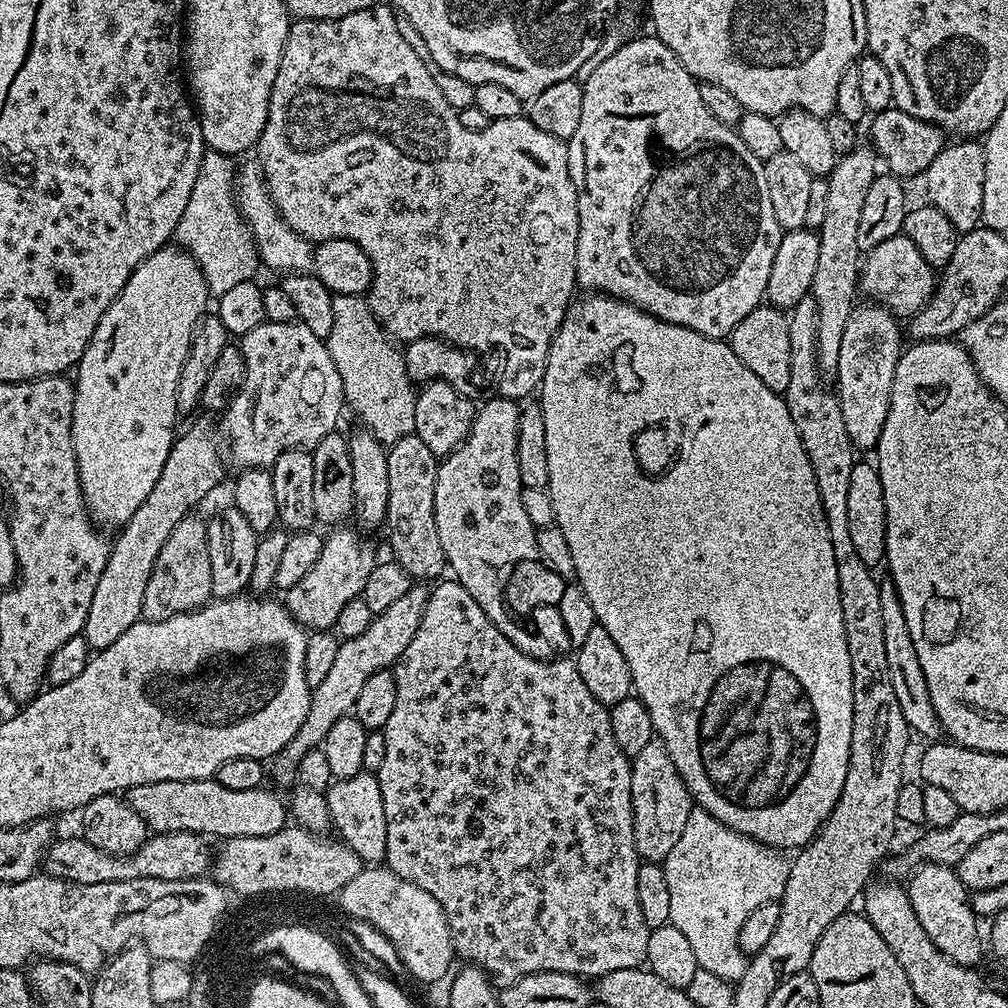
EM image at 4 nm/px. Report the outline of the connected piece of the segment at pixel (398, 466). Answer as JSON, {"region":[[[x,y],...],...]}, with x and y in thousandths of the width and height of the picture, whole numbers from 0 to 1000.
{"region":[[[413,432],[395,435],[385,444],[387,466],[387,490],[385,491],[385,540],[394,560],[410,573],[433,571],[441,566],[442,557],[438,546],[438,534],[435,534],[435,518],[431,518],[431,482],[435,453]]]}

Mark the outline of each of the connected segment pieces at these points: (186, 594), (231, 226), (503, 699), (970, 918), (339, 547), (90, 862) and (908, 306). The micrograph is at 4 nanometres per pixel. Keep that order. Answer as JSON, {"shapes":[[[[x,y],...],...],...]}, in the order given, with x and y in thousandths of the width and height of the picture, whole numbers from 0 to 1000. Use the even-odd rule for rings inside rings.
{"shapes":[[[[188,510],[173,522],[165,542],[149,565],[149,577],[145,577],[145,593],[141,593],[141,611],[145,615],[164,615],[182,607],[191,607],[211,594],[208,577],[208,546],[206,522],[194,510]]],[[[203,150],[196,177],[192,177],[192,187],[188,188],[188,200],[185,200],[185,208],[181,208],[173,235],[174,241],[196,260],[207,291],[214,296],[231,284],[251,277],[255,273],[254,266],[259,265],[250,229],[234,197],[232,180],[236,170],[230,162],[229,155]]],[[[463,593],[457,595],[433,595],[427,599],[427,615],[429,620],[418,626],[415,631],[415,641],[399,645],[399,649],[393,654],[391,670],[393,672],[393,691],[391,692],[391,704],[387,708],[387,716],[383,716],[380,722],[383,732],[383,753],[379,756],[375,767],[377,779],[379,780],[379,800],[383,800],[383,847],[381,848],[383,859],[395,871],[403,871],[403,875],[411,875],[411,879],[419,879],[423,887],[427,887],[437,896],[442,907],[442,915],[448,920],[448,938],[453,949],[456,948],[465,957],[479,960],[484,965],[489,977],[493,981],[506,978],[514,974],[522,966],[550,962],[569,966],[576,970],[594,970],[604,966],[607,962],[624,962],[625,959],[636,959],[642,953],[641,938],[643,938],[644,921],[641,919],[641,911],[637,911],[637,899],[633,899],[633,863],[637,856],[633,843],[629,839],[629,821],[627,819],[627,793],[625,792],[625,768],[627,767],[627,755],[613,740],[609,732],[609,724],[605,720],[604,699],[593,696],[589,688],[577,677],[577,669],[573,669],[573,661],[570,654],[553,653],[550,655],[535,655],[510,641],[486,613],[482,613],[482,605],[474,601],[474,597]]],[[[914,856],[910,861],[913,862],[906,867],[905,874],[900,874],[899,880],[903,899],[907,899],[907,907],[911,907],[911,915],[915,915],[915,923],[919,923],[923,935],[927,935],[927,938],[931,938],[931,942],[935,942],[935,946],[938,946],[938,950],[959,960],[971,957],[971,952],[976,948],[976,940],[978,944],[978,933],[977,930],[976,933],[972,930],[973,914],[966,907],[962,882],[952,874],[951,864],[939,857]]],[[[333,522],[329,529],[321,532],[319,550],[315,558],[304,568],[296,581],[288,581],[280,591],[280,598],[286,607],[303,625],[329,625],[335,617],[335,609],[343,597],[354,594],[367,573],[369,561],[374,559],[373,548],[345,522]]],[[[157,825],[148,828],[147,834],[140,841],[133,843],[128,849],[114,849],[105,847],[105,843],[97,843],[82,828],[63,829],[53,832],[48,838],[48,844],[44,846],[42,861],[47,868],[57,869],[69,875],[77,875],[85,879],[93,879],[97,875],[121,875],[129,871],[161,871],[162,873],[193,873],[201,870],[208,861],[208,841],[204,838],[203,830],[193,825]]],[[[899,233],[879,236],[875,244],[860,247],[855,258],[851,286],[862,299],[875,302],[891,315],[903,315],[920,302],[929,286],[931,274],[915,256],[911,244]]]]}

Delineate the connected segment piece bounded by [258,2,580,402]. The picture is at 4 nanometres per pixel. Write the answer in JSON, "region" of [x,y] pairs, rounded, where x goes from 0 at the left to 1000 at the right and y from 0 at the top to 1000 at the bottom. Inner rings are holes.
{"region":[[[374,2],[369,8],[351,10],[351,14],[343,14],[334,20],[300,20],[294,18],[287,23],[284,46],[280,50],[280,62],[276,62],[276,73],[272,77],[272,85],[268,89],[268,105],[266,106],[264,125],[260,129],[256,144],[258,163],[262,166],[260,168],[262,183],[266,186],[266,191],[272,200],[272,204],[278,209],[279,216],[284,220],[284,224],[288,224],[288,228],[299,232],[317,230],[315,232],[317,238],[339,236],[359,244],[363,256],[367,256],[369,261],[369,283],[365,285],[363,297],[367,308],[371,312],[371,315],[379,322],[381,328],[385,330],[390,338],[404,339],[414,337],[420,333],[435,333],[437,336],[442,337],[446,341],[451,341],[452,344],[459,345],[468,351],[471,351],[471,349],[488,349],[492,344],[500,345],[505,341],[504,353],[498,354],[492,361],[492,385],[496,388],[493,390],[499,396],[516,399],[524,395],[519,395],[519,393],[524,393],[527,389],[529,392],[533,388],[534,375],[540,372],[540,360],[544,354],[548,336],[552,334],[552,328],[555,327],[556,320],[563,313],[563,303],[569,297],[567,289],[572,289],[573,286],[571,280],[571,241],[573,240],[573,220],[575,217],[573,216],[571,186],[565,177],[565,169],[563,168],[563,144],[561,140],[550,137],[550,133],[542,133],[542,129],[534,129],[534,125],[530,125],[530,121],[526,121],[523,114],[520,113],[510,117],[498,117],[497,119],[487,120],[482,125],[482,129],[477,131],[474,129],[462,129],[462,125],[458,125],[458,121],[454,121],[452,116],[453,108],[445,105],[442,97],[438,97],[438,92],[435,89],[435,85],[431,85],[431,77],[427,77],[427,69],[423,65],[419,65],[418,60],[415,59],[415,54],[411,54],[411,50],[407,50],[407,45],[403,42],[403,38],[399,38],[399,34],[395,34],[393,17],[394,13],[384,3]]]}

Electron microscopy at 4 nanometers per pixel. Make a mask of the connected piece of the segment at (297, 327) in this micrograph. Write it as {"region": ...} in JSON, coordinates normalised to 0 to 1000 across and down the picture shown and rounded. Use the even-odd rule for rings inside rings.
{"region":[[[297,316],[288,319],[272,319],[271,317],[252,323],[252,327],[248,327],[242,333],[237,334],[236,344],[240,355],[244,359],[244,375],[238,384],[236,390],[230,397],[230,402],[226,404],[225,409],[221,410],[222,425],[220,421],[220,429],[226,432],[226,437],[230,439],[230,456],[235,460],[235,465],[244,464],[264,464],[269,465],[271,458],[276,454],[276,450],[280,450],[289,444],[311,445],[315,438],[319,438],[319,435],[323,435],[323,431],[334,428],[333,420],[337,417],[337,408],[342,408],[341,388],[339,387],[339,375],[335,375],[335,363],[331,363],[331,355],[327,355],[325,343],[322,338],[317,337],[310,330],[307,325],[298,320]]]}

